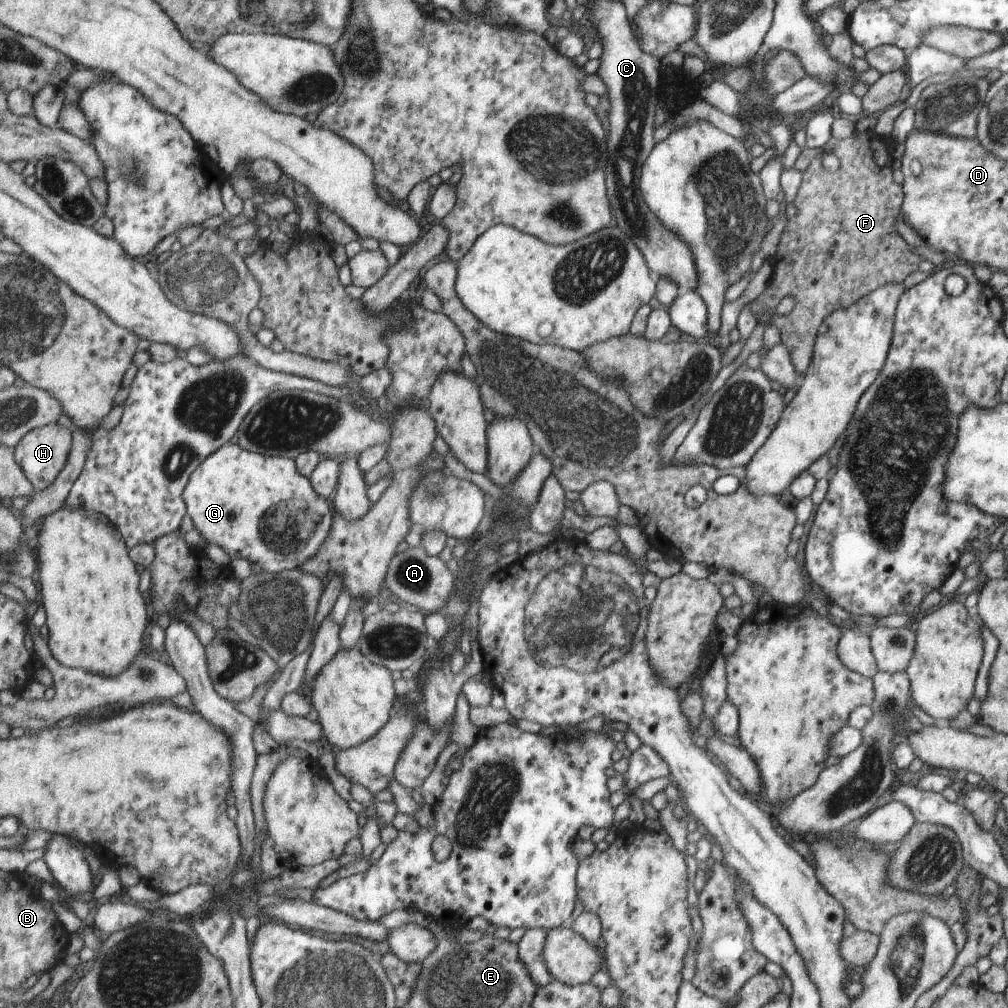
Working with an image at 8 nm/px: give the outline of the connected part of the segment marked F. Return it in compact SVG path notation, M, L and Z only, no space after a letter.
M853 130L851 136L842 139L829 137L822 150L833 154L839 161L839 167L834 172L826 171L821 165L821 155L816 155L801 172L801 182L792 200L795 214L788 218L775 253L769 258L771 273L768 284L747 304L757 322L762 310L773 310L785 295L794 298L792 311L779 318L779 322L771 320L771 324L778 330L780 342L789 351L790 361L799 376L809 368L817 330L827 316L837 309L848 307L881 284L901 283L906 276L911 278L911 274L923 266L923 254L911 249L907 238L899 234L904 190L894 181L895 146L890 139L878 137L873 130Z

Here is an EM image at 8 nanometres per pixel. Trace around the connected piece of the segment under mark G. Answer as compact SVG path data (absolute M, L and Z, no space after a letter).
M236 440L227 443L223 448L213 453L189 478L187 488L183 490L183 500L187 504L187 515L192 521L193 528L203 537L206 545L220 546L229 556L234 558L244 558L257 571L265 573L280 573L291 569L302 568L311 558L316 557L321 550L323 543L327 540L332 526L334 525L333 505L327 498L321 496L312 485L309 477L303 476L298 469L297 462L287 457L274 457L255 451L244 449Z

